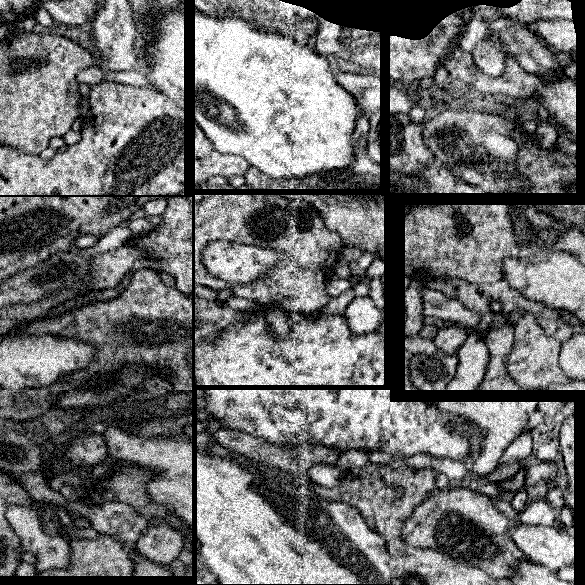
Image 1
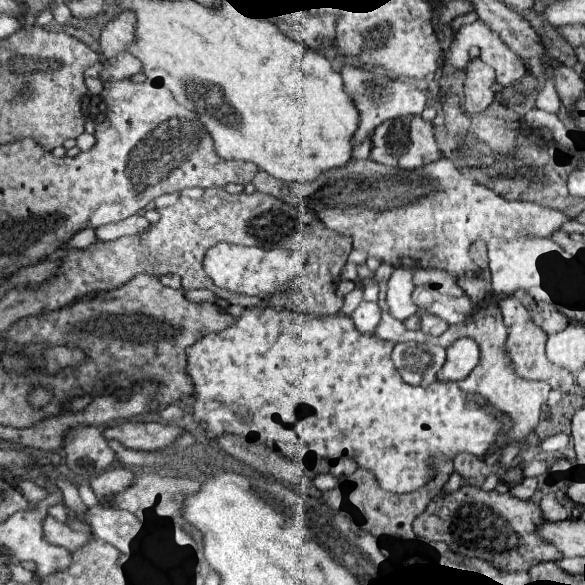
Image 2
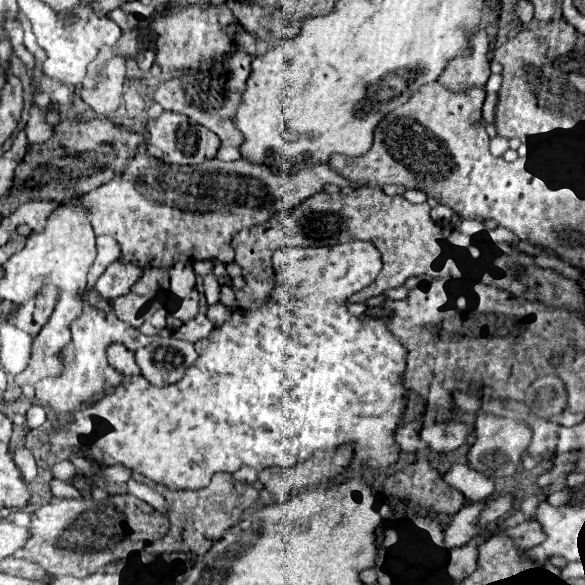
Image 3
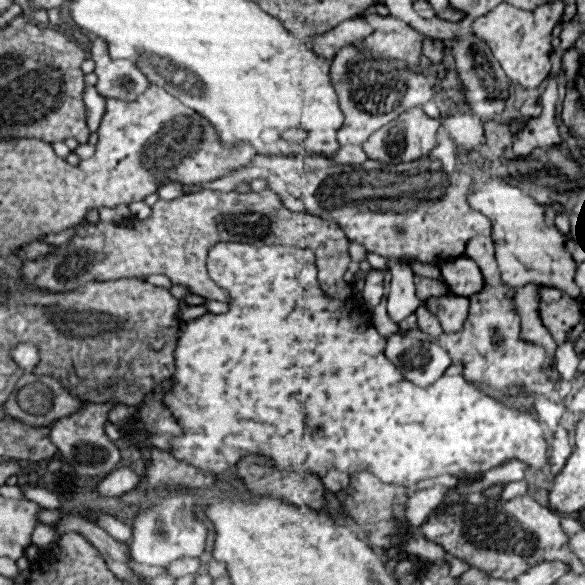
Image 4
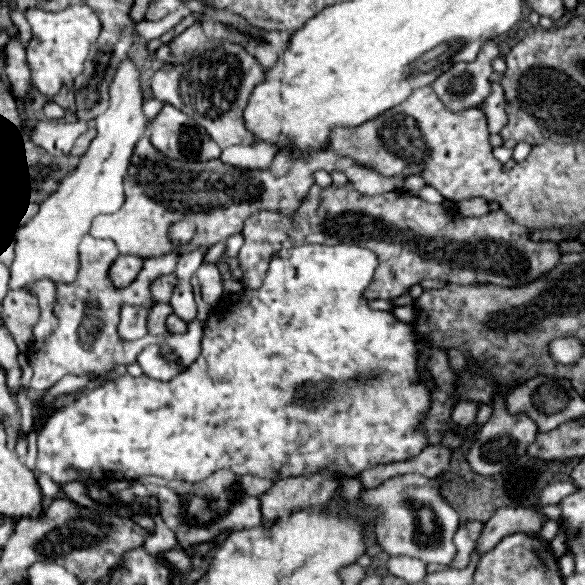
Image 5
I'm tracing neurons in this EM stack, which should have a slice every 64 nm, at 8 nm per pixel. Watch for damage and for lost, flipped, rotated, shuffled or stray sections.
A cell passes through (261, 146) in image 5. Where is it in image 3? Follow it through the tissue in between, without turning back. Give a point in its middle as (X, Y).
(225, 153)

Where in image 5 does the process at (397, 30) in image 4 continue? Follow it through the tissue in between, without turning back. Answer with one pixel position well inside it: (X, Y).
(194, 38)

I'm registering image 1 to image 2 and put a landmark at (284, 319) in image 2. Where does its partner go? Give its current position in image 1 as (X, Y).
(277, 314)

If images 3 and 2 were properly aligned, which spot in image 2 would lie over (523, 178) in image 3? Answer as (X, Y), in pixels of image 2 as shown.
(61, 178)

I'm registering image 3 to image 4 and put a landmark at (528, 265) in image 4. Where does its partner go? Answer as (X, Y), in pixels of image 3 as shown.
(56, 265)

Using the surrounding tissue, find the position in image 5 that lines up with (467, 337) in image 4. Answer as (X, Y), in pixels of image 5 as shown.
(117, 337)

